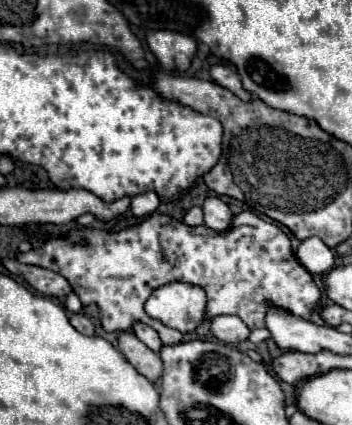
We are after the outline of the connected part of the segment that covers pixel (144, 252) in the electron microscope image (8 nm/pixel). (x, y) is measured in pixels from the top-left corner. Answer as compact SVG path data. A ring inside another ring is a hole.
M151 214L139 224L117 232L73 228L49 238L39 248L21 252L17 260L65 276L83 306L99 306L99 320L105 332L131 330L131 324L141 320L159 332L163 344L177 344L179 332L153 320L145 312L145 302L153 290L169 282L201 286L209 296L209 312L213 316L235 314L251 330L265 328L265 314L271 306L311 320L321 300L321 290L295 258L289 236L279 226L263 220L259 220L259 226L235 226L221 234L195 234L195 230L171 216Z

